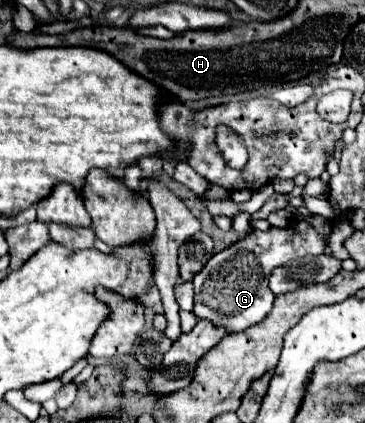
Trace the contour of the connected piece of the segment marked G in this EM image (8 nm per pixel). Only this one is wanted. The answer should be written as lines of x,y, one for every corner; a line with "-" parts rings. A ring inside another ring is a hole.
309,216
299,224
291,222
287,228
271,228
267,232
255,230
227,250
215,254
193,278
195,284
195,314
199,318
209,318
211,322
221,322
229,326
229,332
241,332
257,322
261,322
275,300
269,290
269,276
277,266
283,266
295,258
307,254
317,256
327,248
329,232
333,222
323,216

